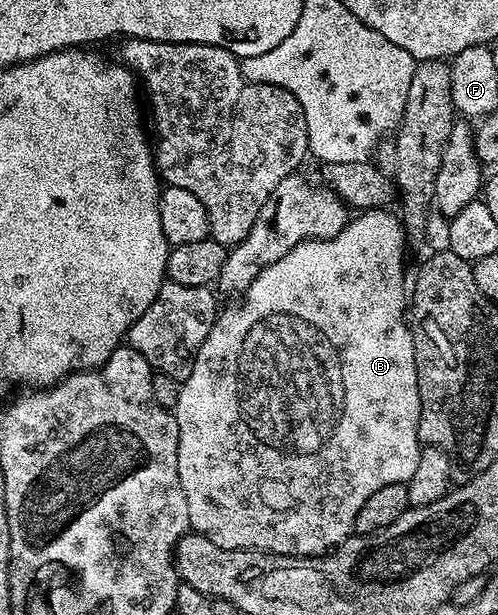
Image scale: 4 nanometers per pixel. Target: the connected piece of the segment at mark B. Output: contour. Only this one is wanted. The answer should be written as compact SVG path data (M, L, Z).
M374 208L374 209L372 209L372 210L366 210L366 211L364 211L364 212L361 212L361 213L358 213L358 214L357 214L357 215L356 215L356 216L353 216L353 217L350 217L350 219L349 219L349 221L348 221L348 222L346 222L346 223L345 223L345 226L344 226L344 228L342 228L342 229L341 229L341 230L340 230L340 231L339 231L339 233L338 233L338 234L337 234L337 235L335 235L335 236L334 236L334 238L310 238L310 239L309 239L309 241L308 241L308 242L300 242L300 243L298 243L298 245L297 245L297 246L295 246L295 247L293 247L293 248L291 248L291 250L290 250L290 251L289 251L289 252L287 252L287 254L286 254L286 255L285 255L285 256L279 256L279 258L278 258L278 259L277 259L277 260L275 260L275 261L274 261L274 262L273 262L273 263L271 263L271 264L270 264L270 265L269 265L269 266L264 266L264 268L263 268L263 269L262 269L262 270L261 270L261 271L260 271L260 272L259 272L259 273L257 273L257 275L256 275L256 276L255 276L255 278L254 278L254 279L253 279L253 280L251 280L251 282L250 282L250 284L249 284L249 286L248 286L248 287L247 287L247 288L246 288L246 290L244 290L244 292L243 292L243 297L242 297L242 298L241 298L241 299L240 299L240 301L241 301L241 300L242 300L242 302L241 302L241 303L239 303L239 304L238 304L238 306L233 306L233 307L231 307L231 308L230 308L230 310L225 310L225 309L222 309L222 310L221 310L221 311L220 311L220 313L218 313L218 316L217 316L217 318L216 318L216 319L215 319L215 320L214 320L214 321L213 321L213 327L212 327L212 328L211 328L211 332L207 332L207 340L203 340L203 344L202 344L202 345L201 345L201 347L199 347L199 348L198 348L198 350L197 350L197 355L195 355L195 356L194 356L194 357L193 357L193 360L192 360L192 363L191 363L191 365L190 365L190 366L189 366L189 367L188 367L188 370L187 370L187 373L186 373L186 374L185 374L185 375L184 375L184 378L185 378L185 377L186 377L186 378L185 378L185 380L184 380L184 378L183 378L183 381L182 381L182 382L181 382L181 383L180 383L180 390L179 390L179 392L178 392L178 402L177 402L177 405L176 405L176 407L175 407L175 413L176 413L176 416L177 416L177 423L178 423L178 424L179 424L179 444L178 444L178 445L177 445L177 459L178 459L178 460L179 460L179 484L183 484L183 496L187 496L187 512L188 512L188 513L189 513L189 525L190 525L190 527L192 527L192 529L193 529L193 530L194 530L194 531L196 531L196 533L198 533L198 534L202 534L202 535L203 535L203 536L207 536L207 540L211 540L211 544L215 544L215 545L216 545L216 546L218 546L218 547L219 547L219 548L231 548L231 549L232 549L232 550L266 550L266 552L268 552L268 553L269 553L269 554L286 554L286 555L287 555L287 556L291 556L291 557L292 557L292 558L316 558L316 557L318 557L318 556L320 556L320 555L322 555L322 554L324 554L324 553L326 553L326 552L328 552L328 551L330 551L330 550L332 550L332 549L334 549L334 548L336 548L336 547L338 547L338 546L340 546L340 545L341 545L341 543L342 543L342 542L344 542L344 541L345 541L345 539L346 539L346 538L348 538L348 537L350 537L350 535L352 535L352 534L353 534L353 533L354 533L354 528L353 528L353 525L354 525L354 524L355 524L355 520L356 520L356 519L357 519L357 517L358 517L358 516L359 516L359 508L363 508L363 504L364 504L364 503L365 503L365 501L366 501L366 500L367 500L367 496L371 496L371 492L379 492L379 488L387 488L387 484L395 484L395 483L396 483L396 482L403 482L403 483L406 483L406 484L408 484L408 482L409 482L409 481L410 481L410 480L411 480L411 476L415 476L415 464L419 464L419 456L420 456L420 455L421 455L421 447L422 447L422 445L423 445L423 443L422 443L422 441L421 441L421 439L420 439L420 438L418 438L418 437L417 437L417 425L418 425L418 424L419 424L419 408L420 408L420 407L421 407L421 405L420 405L420 404L419 404L419 384L418 384L418 383L417 383L417 369L416 369L416 368L415 368L415 344L414 344L414 343L413 343L413 332L412 332L412 330L410 330L410 328L409 328L409 324L408 324L408 321L407 321L407 278L406 278L406 282L405 282L405 242L406 242L406 243L407 243L407 235L406 235L406 233L405 233L405 228L404 228L404 226L402 226L402 225L401 225L401 219L400 219L400 217L398 217L398 215L397 215L397 214L396 214L396 213L393 213L393 214L388 214L388 213L389 213L389 212L390 212L390 211L389 211L389 210L388 210L388 209L385 209L385 208Z

